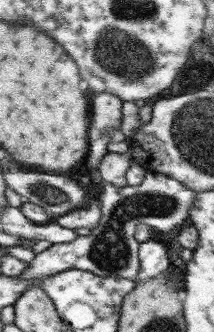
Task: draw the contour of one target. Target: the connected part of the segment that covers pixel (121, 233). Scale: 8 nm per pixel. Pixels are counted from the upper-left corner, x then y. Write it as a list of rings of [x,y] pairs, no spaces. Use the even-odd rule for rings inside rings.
[[[146,170],[137,186],[121,188],[104,183],[99,196],[100,221],[90,234],[77,235],[72,241],[55,243],[39,253],[17,276],[17,279],[45,279],[65,270],[83,270],[101,278],[125,278],[134,281],[139,274],[138,242],[134,238],[136,225],[147,225],[161,232],[174,234],[183,225],[189,225],[188,210],[197,192],[168,176]]]

